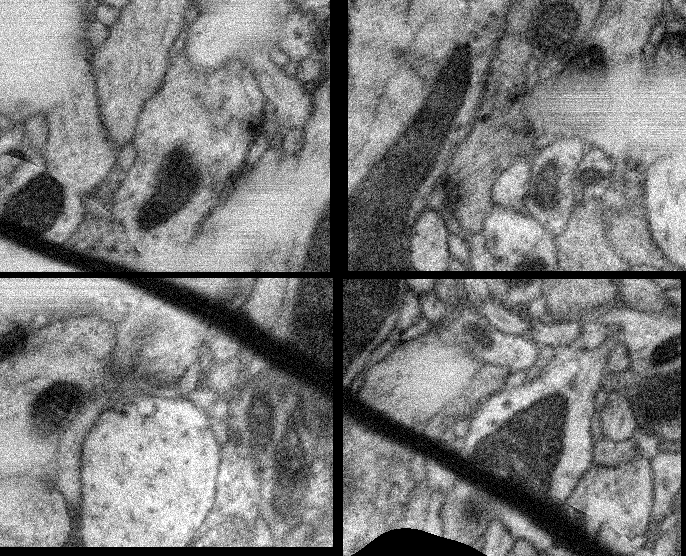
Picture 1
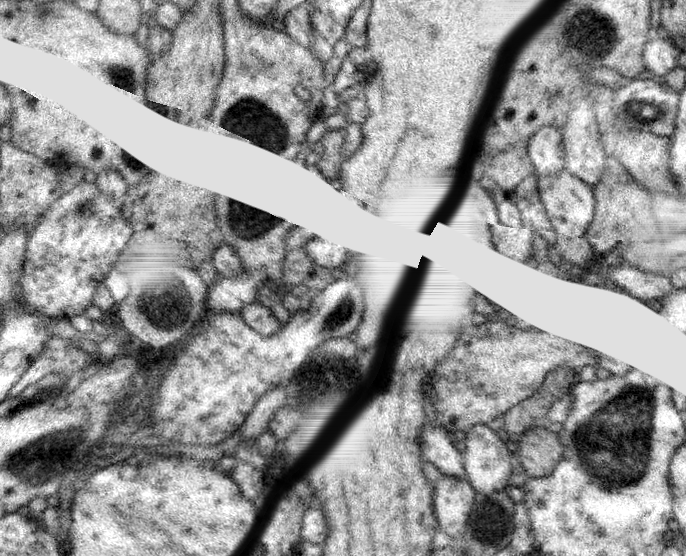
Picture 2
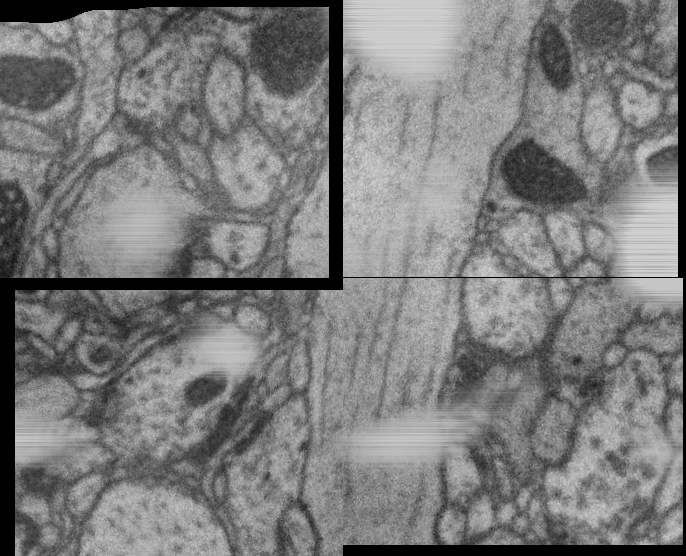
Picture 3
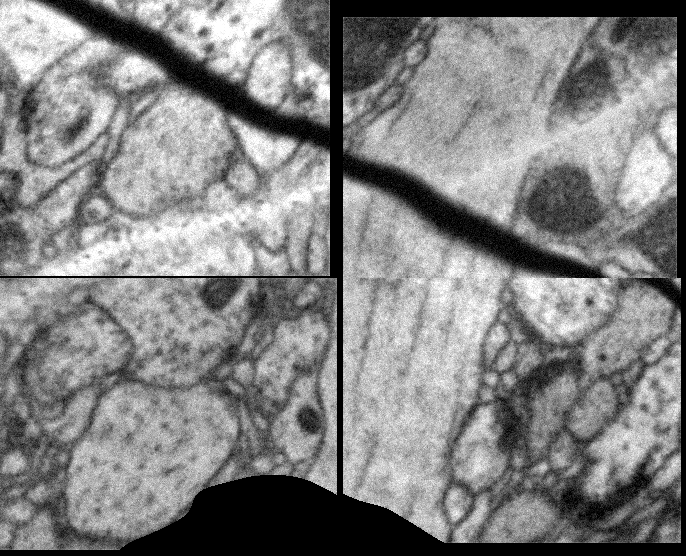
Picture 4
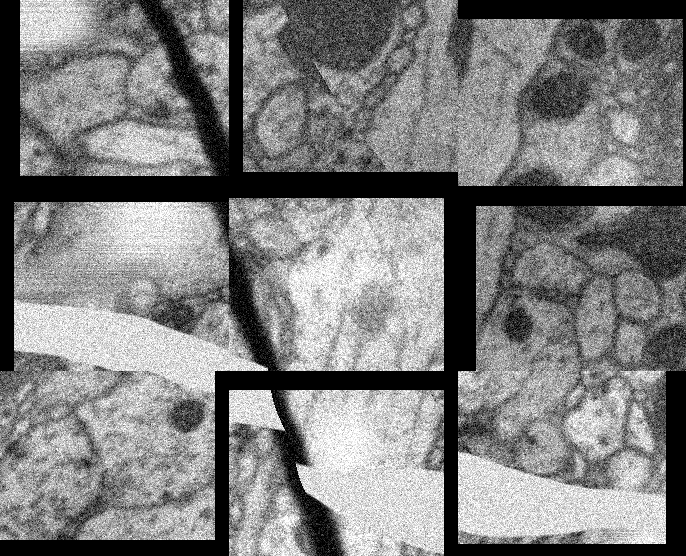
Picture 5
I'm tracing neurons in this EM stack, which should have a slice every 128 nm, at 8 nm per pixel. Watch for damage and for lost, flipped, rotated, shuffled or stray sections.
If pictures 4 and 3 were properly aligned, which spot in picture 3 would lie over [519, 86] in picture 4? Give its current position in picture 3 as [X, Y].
[477, 68]

